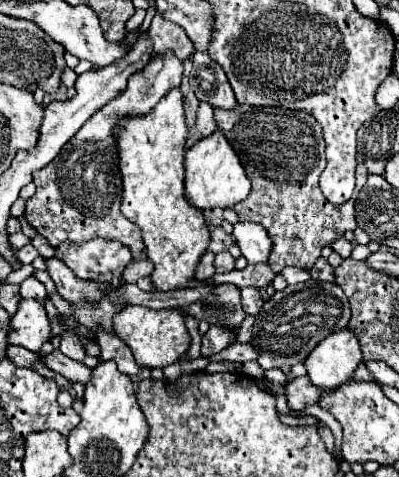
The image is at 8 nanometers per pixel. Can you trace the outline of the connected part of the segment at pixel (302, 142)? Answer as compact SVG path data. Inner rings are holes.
M237 104L233 110L215 110L217 128L223 130L231 146L235 148L237 156L243 162L243 168L247 170L247 176L251 178L251 194L239 202L233 210L237 212L239 220L243 222L259 222L273 242L273 252L269 258L271 270L281 272L285 266L301 266L301 268L313 268L315 260L321 256L321 248L325 244L331 244L347 230L355 230L355 196L347 200L341 206L335 206L323 198L323 192L319 190L319 176L325 170L325 146L321 136L319 122L309 116L307 112L297 110L281 110L281 108L255 108L255 106L241 106Z

